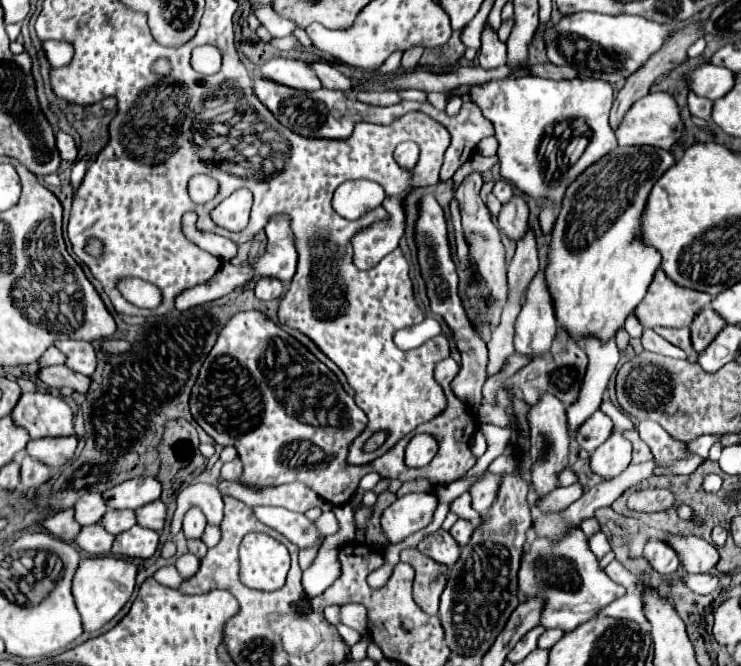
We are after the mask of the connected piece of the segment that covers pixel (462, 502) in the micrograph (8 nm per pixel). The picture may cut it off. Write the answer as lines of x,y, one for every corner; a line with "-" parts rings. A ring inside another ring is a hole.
466,492
466,494
458,496
458,498
452,502
450,510
452,510
452,512
456,512
456,514
458,514
458,518
464,518
464,520
468,520
468,522
476,524
476,522
478,522
478,518
480,518
480,514
470,506
470,502
472,502
472,496

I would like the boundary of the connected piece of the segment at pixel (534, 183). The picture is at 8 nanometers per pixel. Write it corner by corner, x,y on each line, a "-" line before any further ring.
538,76
504,78
482,86
474,86
472,102
480,106
486,118
496,128
500,178
514,184
526,196
536,200
550,200
554,212
560,212
566,188
594,162
610,154
616,148
614,130
608,126
608,114
612,108
612,86
604,80
576,78
576,80
548,80

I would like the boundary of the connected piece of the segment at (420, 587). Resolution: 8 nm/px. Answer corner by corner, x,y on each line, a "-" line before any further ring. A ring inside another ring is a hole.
418,548
402,550
400,562
408,562
416,570
414,584
412,584
414,602
426,614
438,614
438,602
440,602
442,590
446,588
448,568
444,564
438,564
432,558
424,556

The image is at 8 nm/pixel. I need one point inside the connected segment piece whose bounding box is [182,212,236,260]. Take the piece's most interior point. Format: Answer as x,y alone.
222,247

